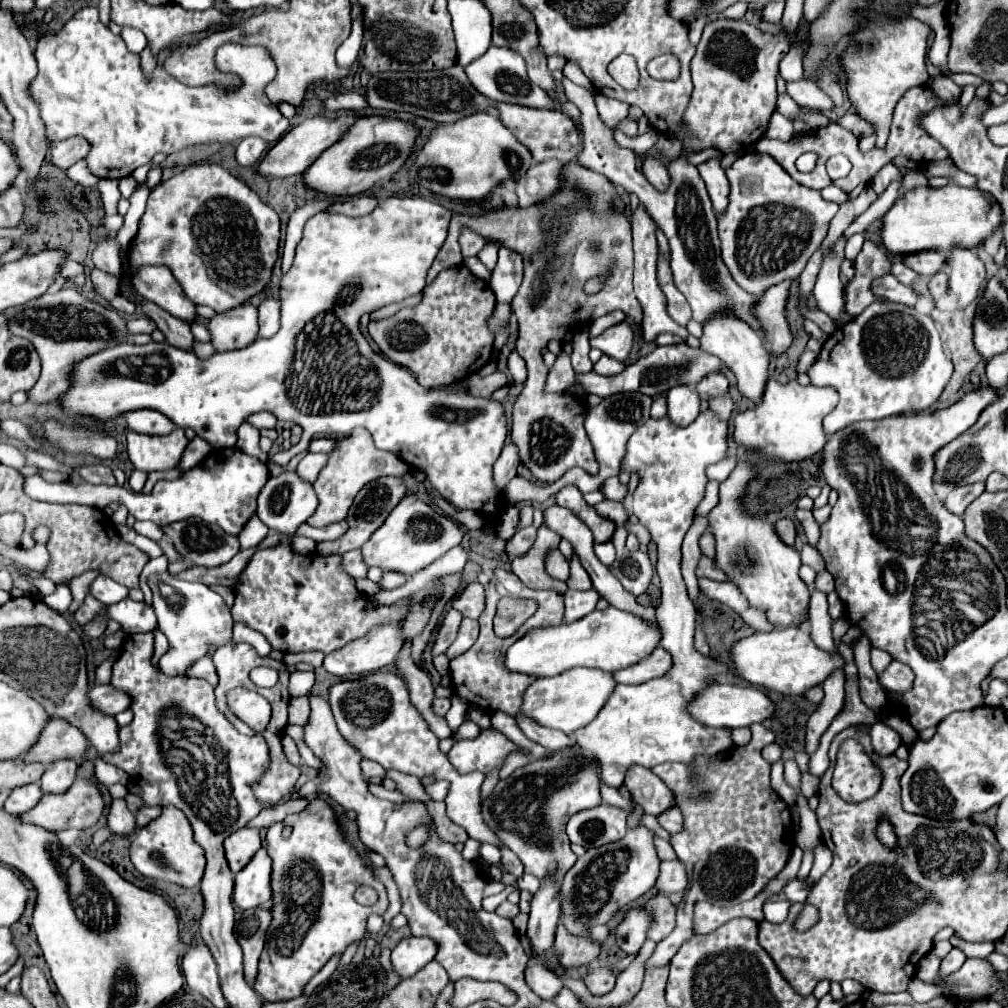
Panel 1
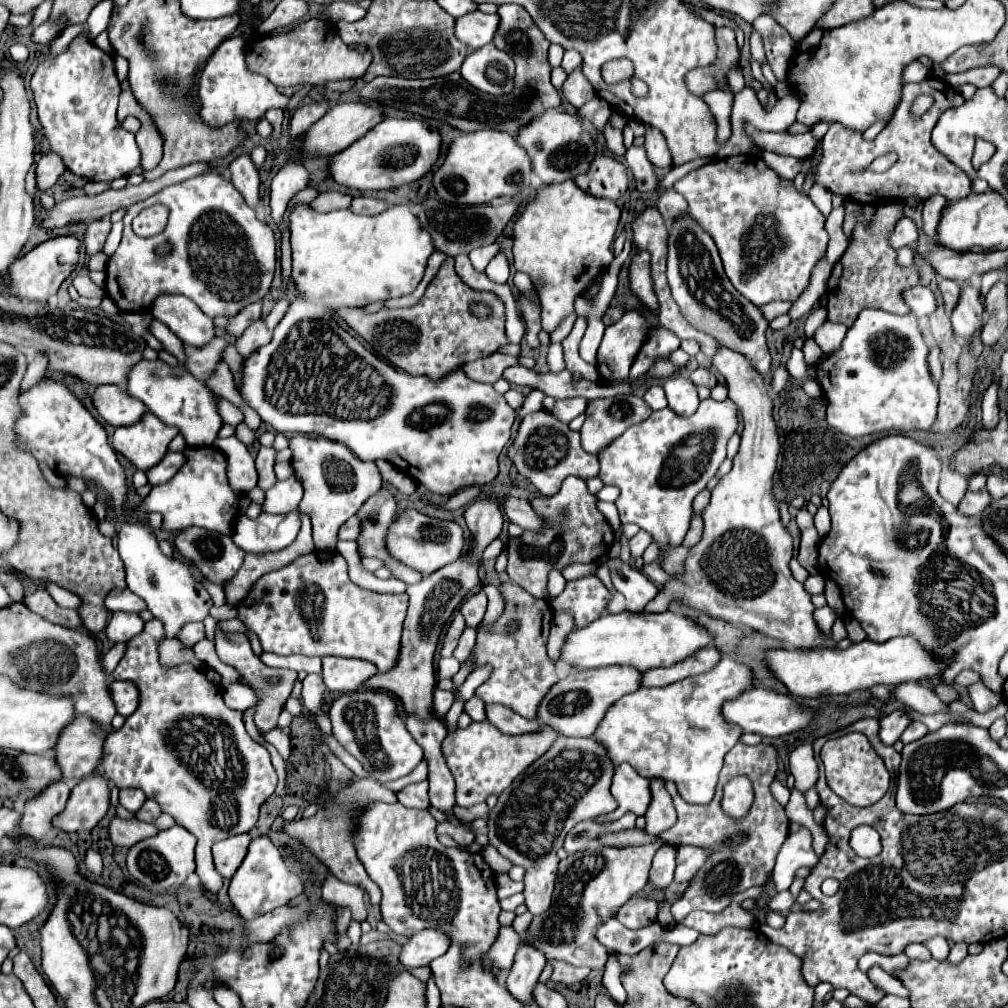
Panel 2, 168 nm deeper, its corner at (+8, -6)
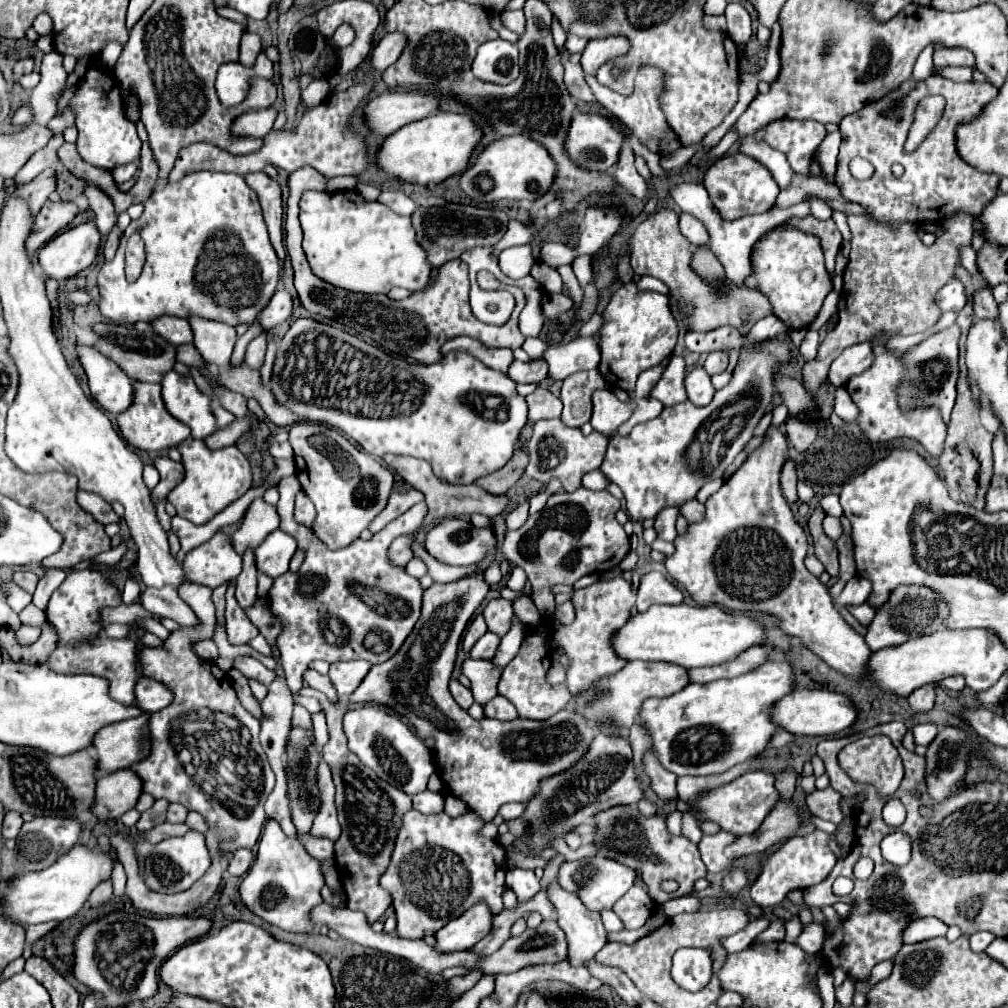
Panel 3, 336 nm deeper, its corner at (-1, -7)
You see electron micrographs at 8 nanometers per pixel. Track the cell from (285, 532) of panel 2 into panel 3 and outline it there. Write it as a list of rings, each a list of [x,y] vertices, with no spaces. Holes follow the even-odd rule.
[[[276,530],[266,538],[266,544],[262,544],[262,548],[254,550],[256,568],[270,578],[278,578],[288,570],[294,552],[296,552],[294,538],[286,536],[282,530]]]

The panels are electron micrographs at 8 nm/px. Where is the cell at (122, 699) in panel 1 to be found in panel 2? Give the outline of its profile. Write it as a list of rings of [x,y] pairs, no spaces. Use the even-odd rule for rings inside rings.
[[[111,681],[109,693],[119,715],[129,717],[137,709],[137,687],[129,681]]]

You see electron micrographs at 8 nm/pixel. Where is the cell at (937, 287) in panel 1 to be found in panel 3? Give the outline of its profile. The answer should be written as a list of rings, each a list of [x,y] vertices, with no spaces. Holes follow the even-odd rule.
[[[990,288],[976,290],[976,294],[974,294],[974,316],[976,316],[976,320],[994,320],[998,324],[998,304],[992,298]]]

